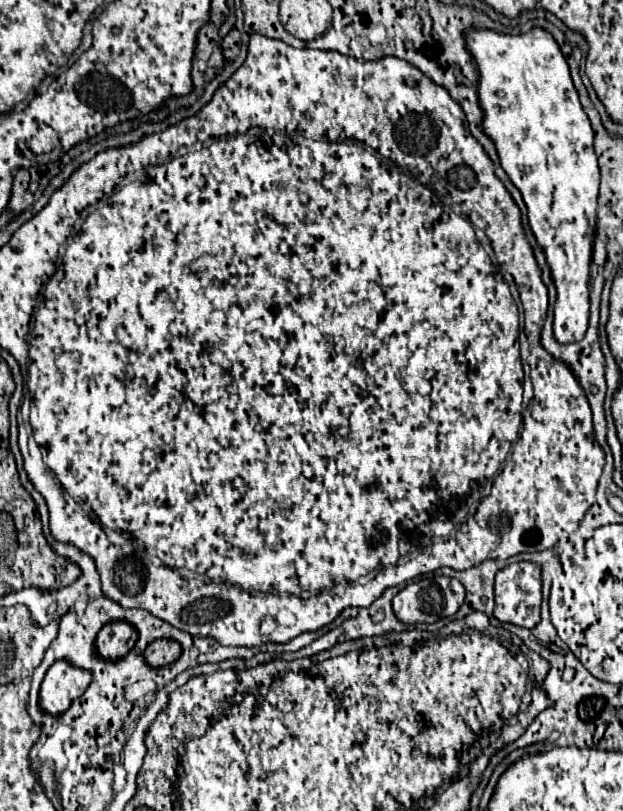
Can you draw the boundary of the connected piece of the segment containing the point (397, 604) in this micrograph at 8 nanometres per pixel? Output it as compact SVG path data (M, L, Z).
M433 576L405 586L393 598L393 612L405 624L431 624L441 618L453 616L459 610L463 600L465 600L465 588L461 586L459 580L449 576Z

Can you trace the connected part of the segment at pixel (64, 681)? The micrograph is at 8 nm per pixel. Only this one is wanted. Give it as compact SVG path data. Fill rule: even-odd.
M57 660L41 684L41 708L51 714L65 712L91 682L91 672L75 668L67 660Z

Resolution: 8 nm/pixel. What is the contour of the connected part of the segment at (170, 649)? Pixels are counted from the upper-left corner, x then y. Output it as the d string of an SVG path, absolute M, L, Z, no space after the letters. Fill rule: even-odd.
M169 638L153 640L145 650L145 660L149 666L167 666L181 656L181 644Z

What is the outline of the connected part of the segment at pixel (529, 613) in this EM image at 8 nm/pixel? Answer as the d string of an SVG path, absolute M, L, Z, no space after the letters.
M533 562L509 564L495 576L495 610L493 616L501 622L511 622L523 628L533 628L539 624L541 606L541 566Z

